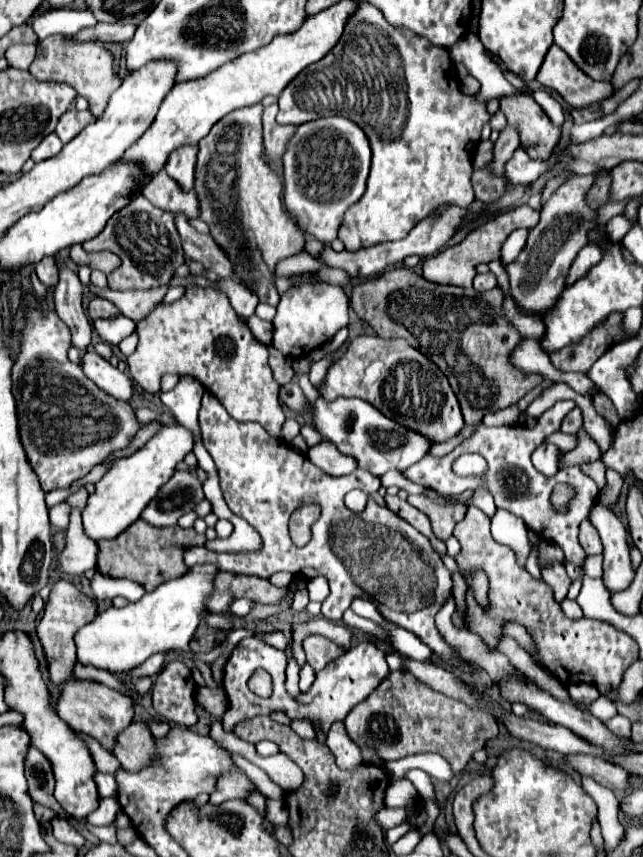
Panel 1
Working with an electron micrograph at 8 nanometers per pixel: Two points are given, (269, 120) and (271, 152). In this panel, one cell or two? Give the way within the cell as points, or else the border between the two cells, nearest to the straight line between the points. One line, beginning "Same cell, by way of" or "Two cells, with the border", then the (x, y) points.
Same cell, by way of (268, 137)

